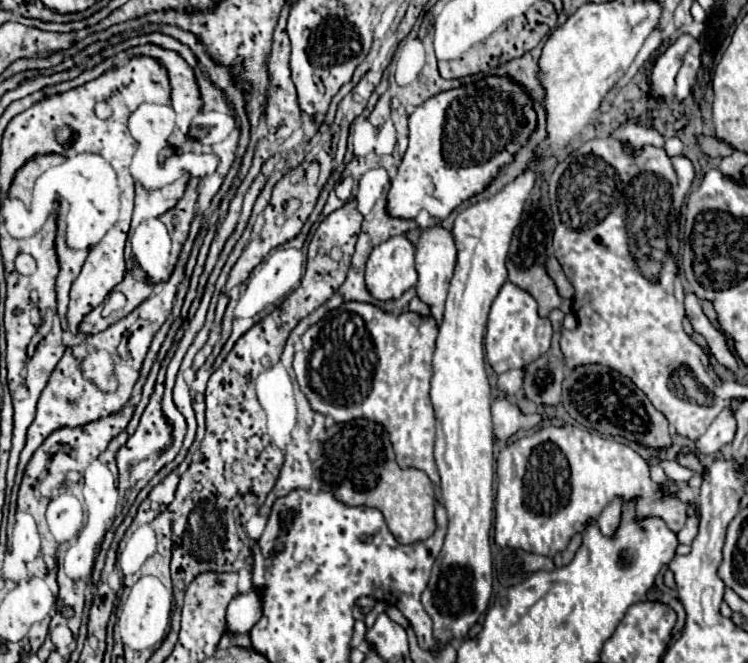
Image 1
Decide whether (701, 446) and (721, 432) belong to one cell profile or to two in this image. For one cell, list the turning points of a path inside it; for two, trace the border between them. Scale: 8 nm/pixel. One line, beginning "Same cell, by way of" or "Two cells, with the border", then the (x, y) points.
Same cell, by way of (720, 441)

